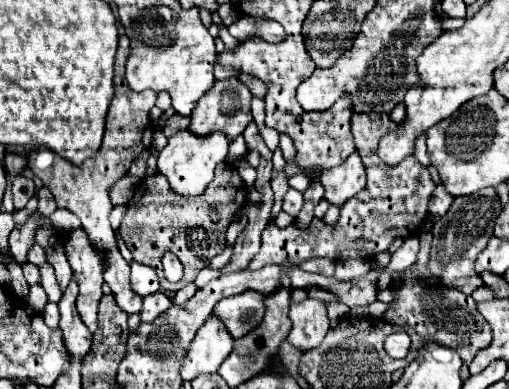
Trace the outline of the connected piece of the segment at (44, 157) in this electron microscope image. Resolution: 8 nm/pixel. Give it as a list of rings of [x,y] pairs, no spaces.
[[[123,34],[119,38],[119,48],[117,48],[117,58],[115,58],[115,78],[113,78],[115,98],[109,106],[107,128],[105,128],[101,150],[93,158],[85,160],[81,166],[73,166],[71,162],[57,158],[57,154],[53,154],[51,150],[37,148],[29,154],[29,168],[51,190],[57,206],[71,210],[81,220],[89,242],[93,242],[93,246],[97,246],[97,250],[101,250],[101,254],[109,254],[109,266],[105,268],[105,282],[109,284],[111,292],[115,294],[121,310],[125,310],[127,314],[135,314],[141,310],[143,298],[137,298],[137,294],[133,294],[130,287],[129,263],[123,258],[117,258],[117,256],[121,256],[121,252],[115,242],[115,232],[109,224],[109,212],[113,210],[109,190],[119,178],[123,178],[129,172],[129,164],[143,152],[143,148],[151,146],[153,126],[149,120],[149,110],[155,106],[157,94],[153,90],[133,92],[127,86],[125,76],[123,76],[127,56],[129,56],[129,38]]]

